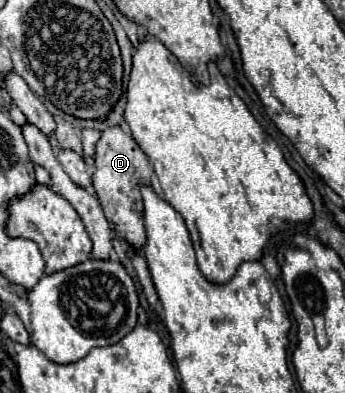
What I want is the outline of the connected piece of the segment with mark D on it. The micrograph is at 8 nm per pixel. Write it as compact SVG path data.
M120 125L108 127L102 131L100 141L96 143L96 155L94 155L96 171L92 175L92 183L98 195L98 201L106 213L106 217L116 225L116 233L140 249L144 245L144 221L142 221L142 197L138 191L138 183L150 183L152 177L152 165L146 157L146 153L138 147L134 137L122 129Z

